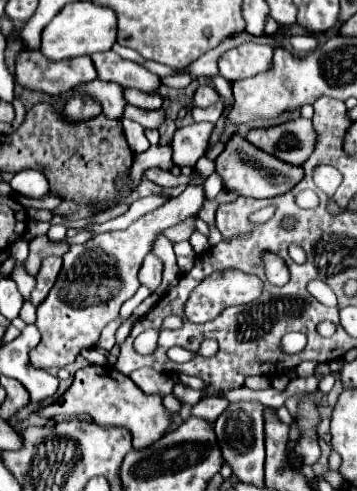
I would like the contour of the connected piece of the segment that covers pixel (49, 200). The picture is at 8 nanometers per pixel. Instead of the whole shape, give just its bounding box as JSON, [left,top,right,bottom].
[16,192,62,210]

